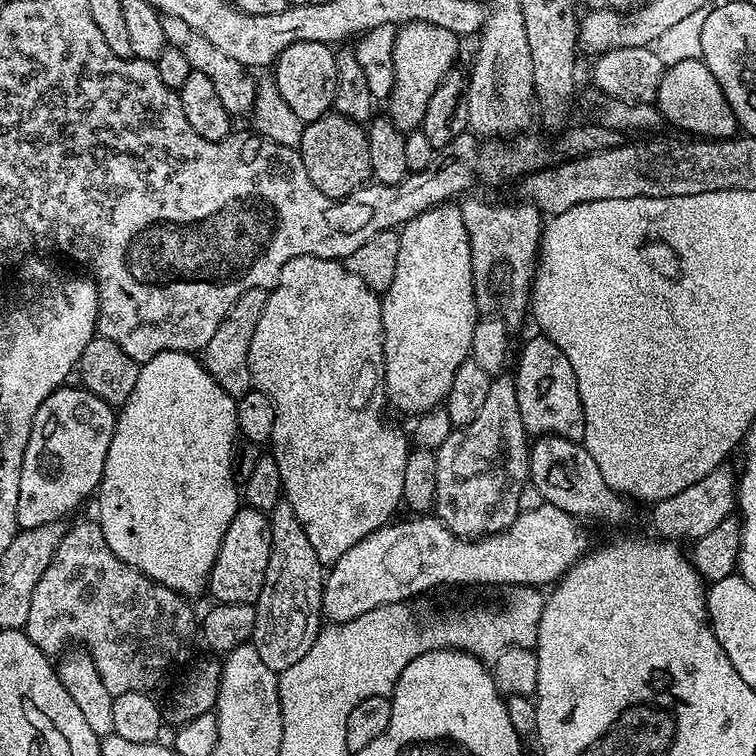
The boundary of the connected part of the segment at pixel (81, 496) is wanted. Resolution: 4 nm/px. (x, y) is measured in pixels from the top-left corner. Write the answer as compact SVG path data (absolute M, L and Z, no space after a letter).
M83 386L56 389L34 414L18 482L16 522L21 529L63 521L88 495L95 493L104 476L106 454L114 438L117 413Z

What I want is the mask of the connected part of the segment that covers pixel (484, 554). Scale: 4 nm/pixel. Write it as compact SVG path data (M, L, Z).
M545 502L542 506L538 507L538 510L528 510L526 512L521 512L519 516L517 516L515 522L509 526L506 530L502 530L501 532L496 532L493 536L481 536L479 538L465 538L463 536L455 536L452 531L450 531L442 521L436 519L435 515L432 514L420 514L417 515L415 518L408 518L412 520L402 520L398 524L397 522L389 522L384 525L384 527L379 528L377 532L371 532L366 538L362 538L362 542L358 542L354 546L350 546L350 550L346 550L346 554L342 554L342 558L338 558L335 564L331 565L327 569L326 572L326 579L324 581L324 611L322 613L323 619L325 621L334 623L334 624L341 624L342 622L346 622L347 620L353 620L354 618L358 618L362 614L366 614L370 610L374 610L378 606L386 606L387 604L403 604L405 602L411 601L411 596L416 596L419 592L428 592L431 588L440 588L443 584L508 584L507 586L545 586L544 584L548 584L547 586L555 585L556 581L560 579L561 576L567 572L570 566L574 566L574 562L580 559L581 556L584 555L585 552L589 551L590 543L588 544L588 536L584 533L584 528L579 519L577 517L572 516L566 510L558 510L558 506L554 506L553 504Z

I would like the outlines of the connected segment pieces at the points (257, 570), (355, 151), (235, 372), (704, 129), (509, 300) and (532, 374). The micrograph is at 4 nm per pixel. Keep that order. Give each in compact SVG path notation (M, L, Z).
M241 506L234 514L222 538L218 558L208 575L207 591L212 592L213 601L222 604L255 605L266 578L266 562L270 562L272 531L268 517L269 513L247 506Z
M334 110L322 118L305 123L298 151L302 166L306 166L306 174L310 174L310 182L314 182L314 186L318 186L322 194L335 200L356 192L372 180L367 131Z
M267 288L246 290L246 294L242 294L242 298L234 302L234 306L230 306L226 318L218 322L214 338L210 338L210 342L206 342L202 350L202 363L210 378L214 378L214 382L218 382L218 386L222 386L222 390L226 390L226 394L234 398L242 397L254 388L250 370L250 338L254 338L258 318L262 318L262 310L266 310L268 293Z
M701 59L667 65L654 104L668 124L681 128L684 131L681 133L689 137L713 141L726 140L737 135L738 125L734 110L730 110L730 102L726 102L726 94L722 94L718 78L710 74Z
M468 200L459 205L470 238L477 309L484 314L499 316L512 330L516 330L530 308L542 235L542 213L533 204L519 203L491 204L488 200Z
M536 334L533 340L526 341L524 349L520 352L520 361L516 364L514 379L518 394L518 410L522 414L522 426L529 437L561 436L567 440L583 441L584 411L582 398L578 394L578 382L574 378L574 366L570 366L570 358L566 358L566 354L562 354L562 350L554 346L554 342L550 342L543 334Z

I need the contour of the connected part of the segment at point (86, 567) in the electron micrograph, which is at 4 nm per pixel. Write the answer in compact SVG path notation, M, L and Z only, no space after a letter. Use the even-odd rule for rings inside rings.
M92 519L65 531L58 550L54 550L54 558L50 558L50 566L46 566L46 574L42 574L38 586L34 586L30 618L24 623L23 631L49 658L59 657L72 645L91 654L102 684L113 697L131 692L151 693L156 690L152 688L158 687L164 675L187 654L192 635L195 632L197 635L198 616L192 613L188 604L191 603L179 592L162 586L162 582L154 582L154 578L122 562L122 558L110 550L110 542L106 542L100 523Z

